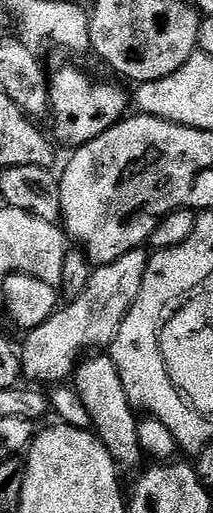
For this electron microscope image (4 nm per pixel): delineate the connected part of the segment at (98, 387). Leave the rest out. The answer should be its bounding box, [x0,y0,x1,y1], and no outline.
[71,354,143,469]

